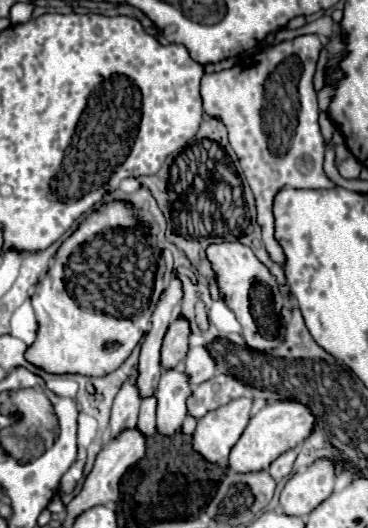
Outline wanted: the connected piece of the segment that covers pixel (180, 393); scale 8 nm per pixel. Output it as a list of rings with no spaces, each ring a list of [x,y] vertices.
[[[180,367],[168,369],[162,373],[160,385],[156,389],[158,411],[156,411],[156,429],[164,435],[172,435],[182,427],[184,417],[188,415],[186,401],[192,395],[192,383]]]

